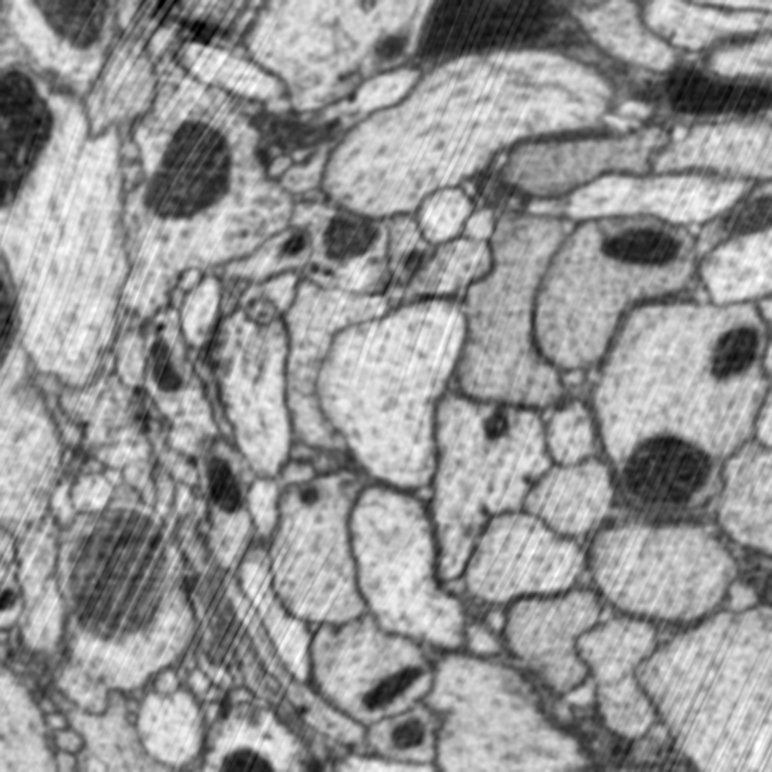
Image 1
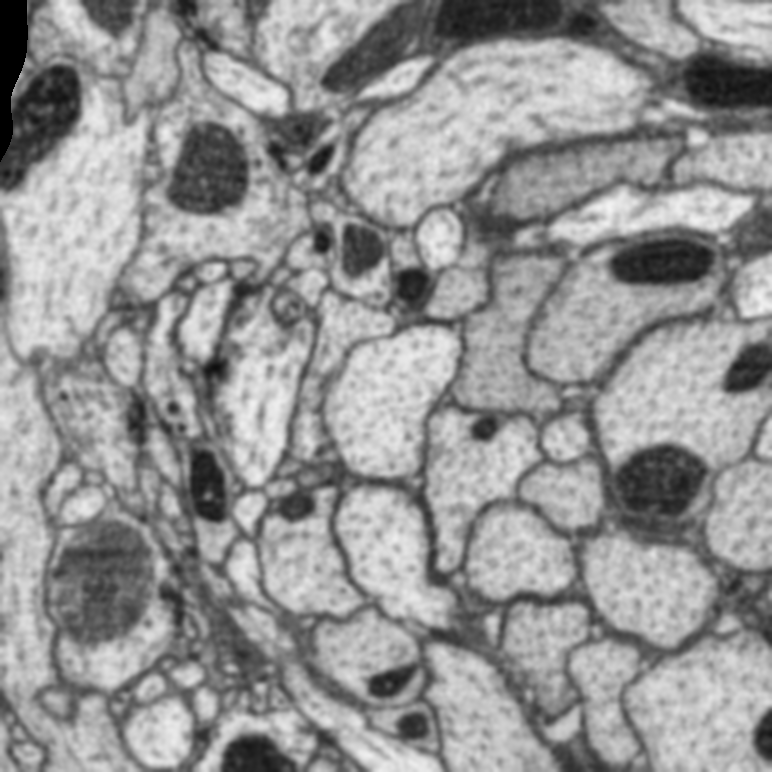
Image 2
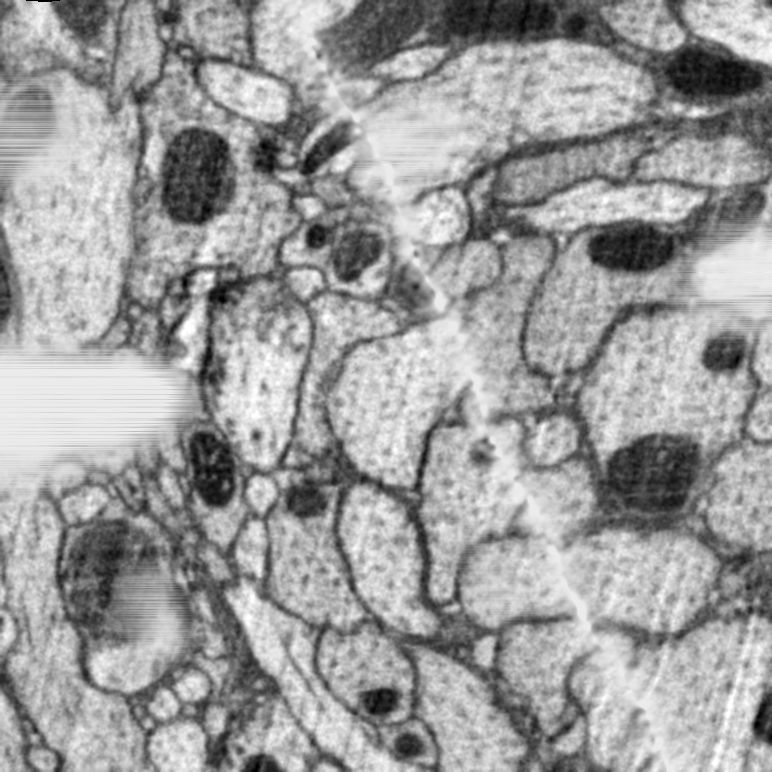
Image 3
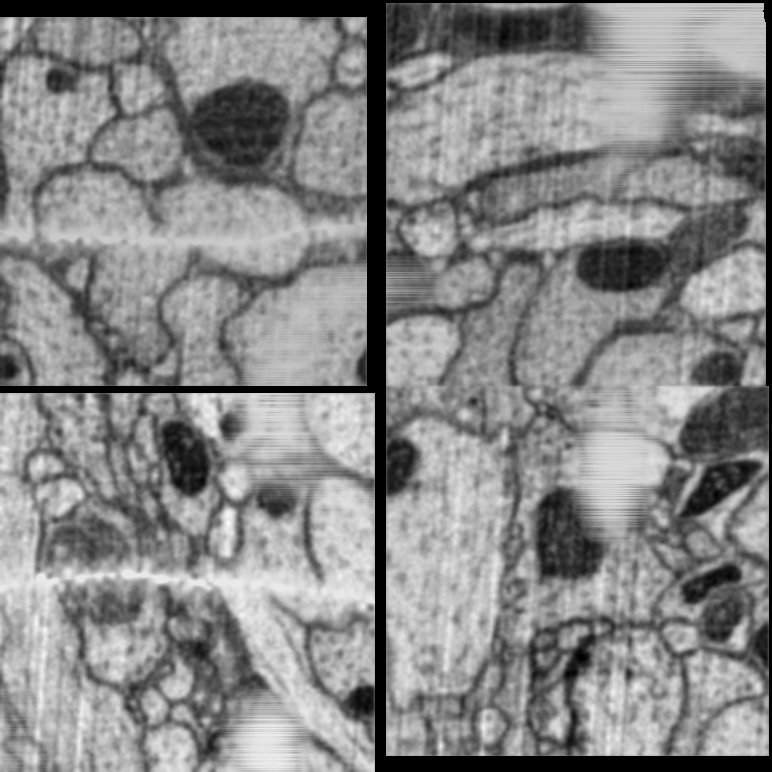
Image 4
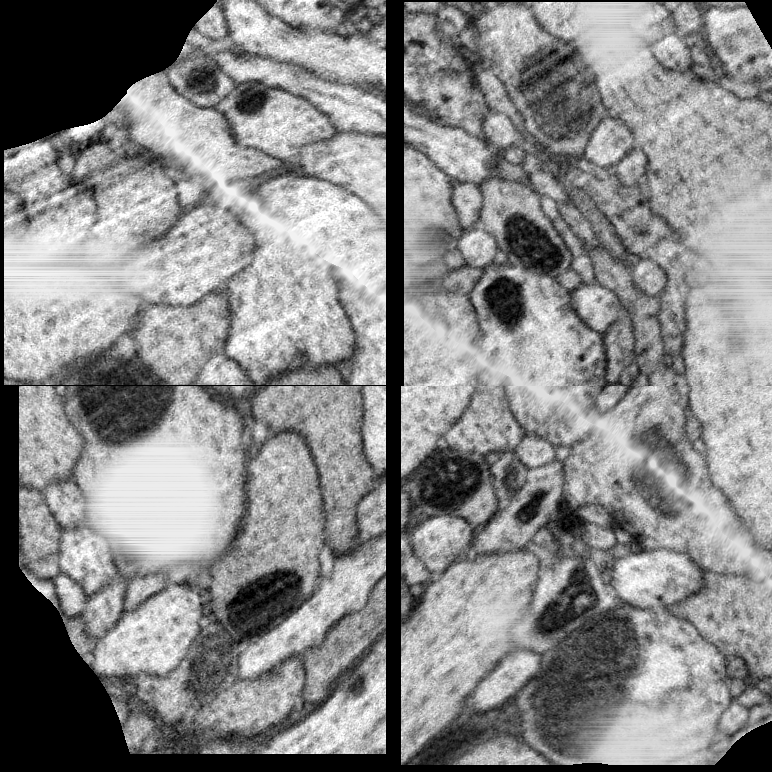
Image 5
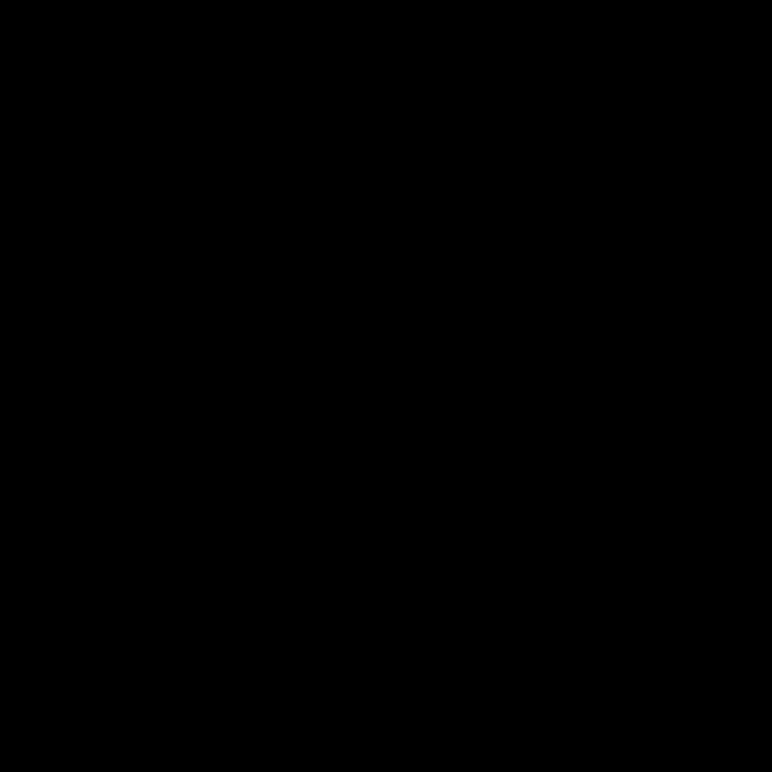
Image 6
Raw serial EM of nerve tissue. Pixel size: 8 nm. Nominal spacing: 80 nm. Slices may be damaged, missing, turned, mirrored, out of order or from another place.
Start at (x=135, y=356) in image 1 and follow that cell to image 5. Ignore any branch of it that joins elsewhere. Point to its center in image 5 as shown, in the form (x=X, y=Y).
(x=648, y=278)

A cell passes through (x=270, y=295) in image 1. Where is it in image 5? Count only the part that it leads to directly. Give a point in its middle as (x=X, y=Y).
(x=532, y=451)

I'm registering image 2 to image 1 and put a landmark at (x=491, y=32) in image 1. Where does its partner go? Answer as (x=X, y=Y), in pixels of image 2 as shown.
(x=495, y=21)

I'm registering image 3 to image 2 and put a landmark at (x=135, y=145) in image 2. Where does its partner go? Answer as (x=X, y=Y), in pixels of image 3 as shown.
(x=121, y=162)

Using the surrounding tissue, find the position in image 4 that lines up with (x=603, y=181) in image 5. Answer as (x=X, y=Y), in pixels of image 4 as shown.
(x=85, y=465)

